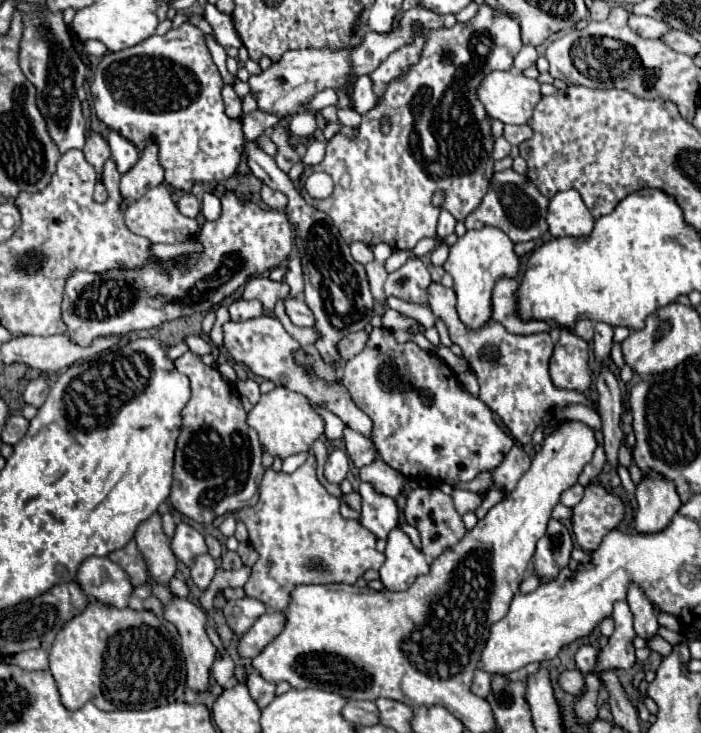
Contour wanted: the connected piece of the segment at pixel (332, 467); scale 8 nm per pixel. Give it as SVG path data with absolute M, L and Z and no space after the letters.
M333 450L327 458L327 464L325 464L325 478L331 482L331 484L339 484L345 474L349 470L349 460L347 460L347 454L343 450Z

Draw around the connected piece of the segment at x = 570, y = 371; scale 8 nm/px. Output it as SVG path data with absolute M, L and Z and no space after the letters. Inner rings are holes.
M561 328L559 340L555 344L549 362L549 374L553 384L557 388L585 392L591 384L587 358L589 358L587 342L581 336L577 336L573 330Z

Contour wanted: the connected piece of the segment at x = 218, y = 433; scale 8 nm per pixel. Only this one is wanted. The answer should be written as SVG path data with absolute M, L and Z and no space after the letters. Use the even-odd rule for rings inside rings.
M193 352L177 358L175 366L191 380L191 400L183 410L183 426L177 440L169 502L189 520L209 524L217 516L251 506L255 500L259 500L263 452L257 432L245 422L245 410L237 390L229 386L217 370L205 366ZM229 480L231 486L225 486Z

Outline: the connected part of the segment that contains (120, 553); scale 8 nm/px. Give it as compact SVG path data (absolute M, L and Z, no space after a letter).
M131 540L127 546L111 552L107 556L111 562L119 564L131 578L131 584L133 588L141 586L141 584L147 584L149 580L149 572L147 572L147 560L143 558L143 554L139 552L135 540Z

